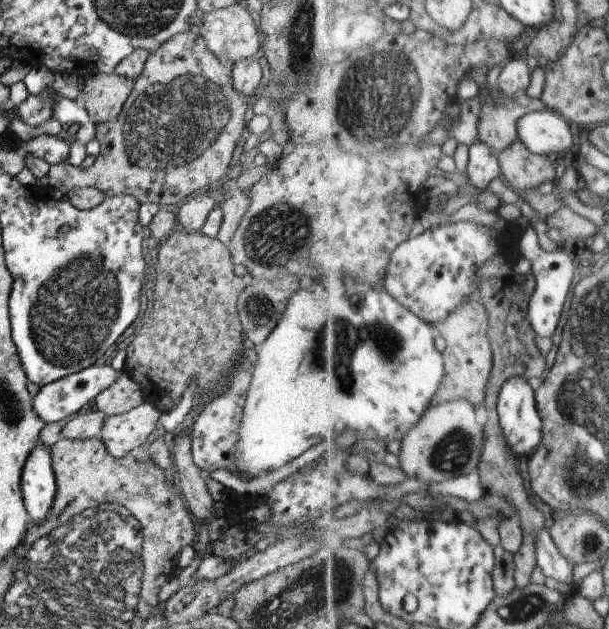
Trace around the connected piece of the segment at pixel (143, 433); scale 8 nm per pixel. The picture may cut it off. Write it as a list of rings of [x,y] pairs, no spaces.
[[[144,402],[127,413],[105,416],[99,438],[110,456],[125,457],[130,450],[143,447],[161,414],[152,403]]]

